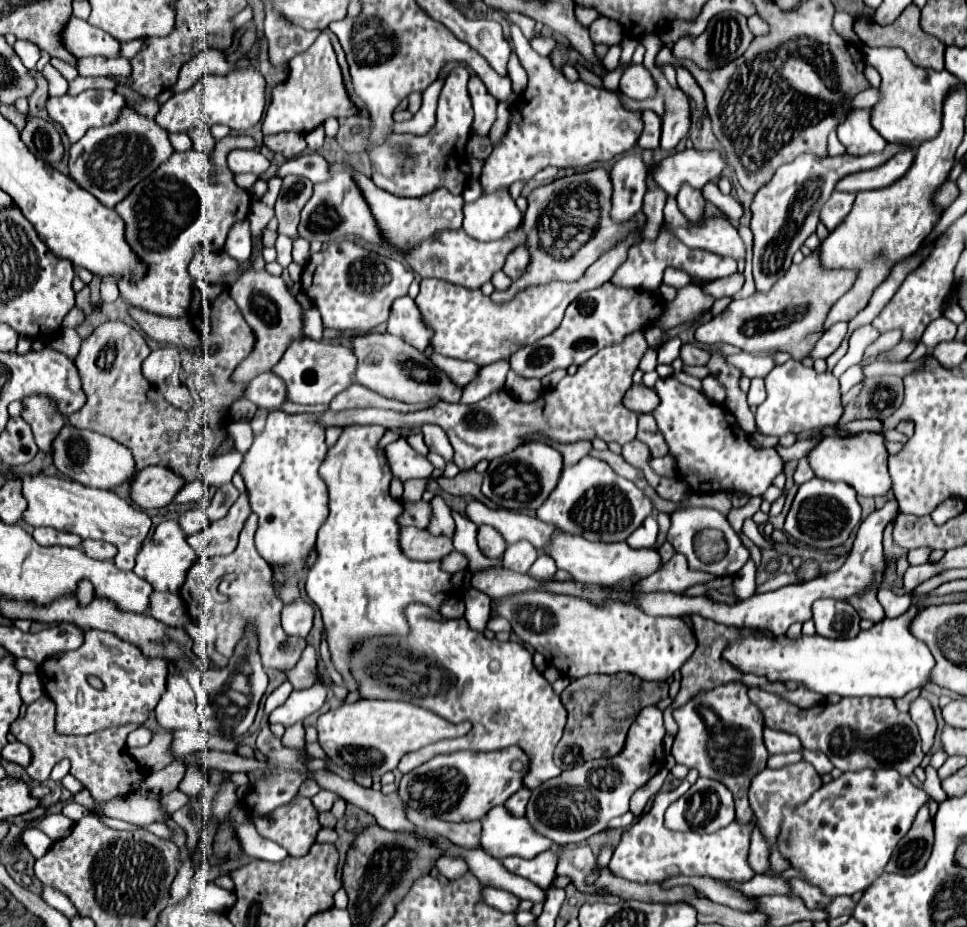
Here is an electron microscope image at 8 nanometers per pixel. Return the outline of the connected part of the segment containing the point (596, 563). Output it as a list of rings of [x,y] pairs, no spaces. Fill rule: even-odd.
[[[556,529],[556,537],[552,539],[552,549],[548,549],[548,555],[556,561],[558,569],[568,571],[576,581],[584,581],[584,583],[596,583],[596,585],[618,585],[620,581],[640,581],[650,577],[652,573],[656,573],[658,569],[662,569],[662,557],[658,555],[656,549],[632,549],[628,543],[594,543],[588,541],[584,537],[572,537],[570,533],[562,533],[560,529]]]

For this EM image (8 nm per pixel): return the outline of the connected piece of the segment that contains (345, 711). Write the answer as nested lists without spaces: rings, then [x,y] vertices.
[[[362,699],[356,703],[344,703],[320,715],[316,729],[320,747],[334,763],[348,773],[376,777],[384,775],[386,771],[394,771],[402,755],[410,751],[418,751],[442,739],[464,737],[472,729],[472,723],[462,721],[456,725],[424,707],[406,701]]]

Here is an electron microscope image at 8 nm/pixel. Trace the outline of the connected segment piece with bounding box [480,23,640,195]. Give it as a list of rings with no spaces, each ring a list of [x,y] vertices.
[[[510,25],[514,51],[528,71],[528,87],[510,107],[512,123],[504,139],[494,147],[482,169],[482,195],[508,189],[516,181],[532,179],[542,167],[586,167],[594,161],[610,161],[632,149],[640,135],[640,113],[626,111],[620,97],[612,91],[596,89],[582,79],[570,83],[556,71],[548,57],[540,57],[530,49],[528,39],[518,25]]]

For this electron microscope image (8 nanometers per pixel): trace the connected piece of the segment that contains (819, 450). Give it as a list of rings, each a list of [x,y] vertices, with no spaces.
[[[862,431],[858,435],[850,437],[838,437],[830,435],[824,437],[810,453],[810,467],[814,469],[816,477],[826,481],[844,481],[846,485],[854,487],[858,495],[862,497],[888,497],[892,493],[892,479],[888,473],[888,451],[886,441],[878,433]]]

